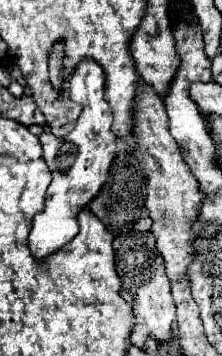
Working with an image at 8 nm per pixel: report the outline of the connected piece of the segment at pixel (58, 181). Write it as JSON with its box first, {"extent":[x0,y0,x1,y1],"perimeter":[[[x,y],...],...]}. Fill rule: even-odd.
{"extent":[30,59,116,261],"perimeter":[[[84,59],[74,75],[70,77],[70,97],[82,103],[82,115],[76,121],[74,131],[66,137],[56,137],[52,133],[42,133],[40,143],[44,147],[44,161],[52,171],[52,183],[46,193],[46,209],[34,217],[30,231],[30,251],[38,261],[44,261],[54,251],[60,251],[78,233],[78,213],[88,207],[88,203],[98,195],[100,187],[106,183],[114,153],[116,137],[112,133],[112,109],[104,99],[104,71],[92,59]]]}

